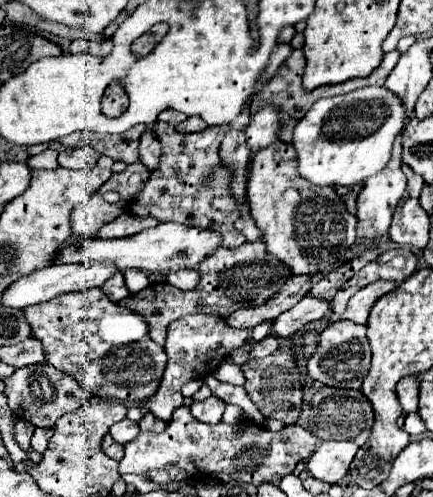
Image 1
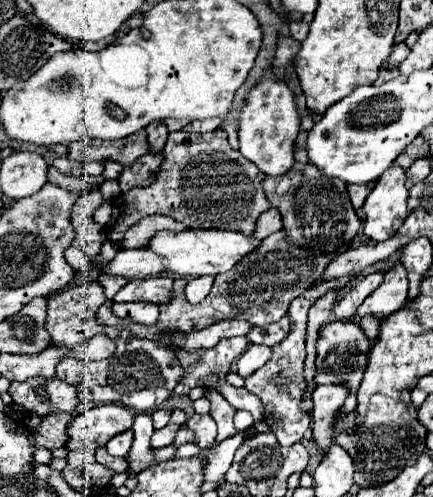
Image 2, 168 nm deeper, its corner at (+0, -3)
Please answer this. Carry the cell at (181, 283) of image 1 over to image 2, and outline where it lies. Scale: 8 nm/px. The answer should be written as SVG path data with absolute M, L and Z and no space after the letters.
M202 276L202 278L196 278L196 280L188 280L186 298L190 302L202 302L210 294L212 284L214 284L212 276Z

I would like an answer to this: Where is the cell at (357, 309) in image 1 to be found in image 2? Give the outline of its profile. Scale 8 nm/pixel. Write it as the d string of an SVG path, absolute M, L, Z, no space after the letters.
M398 262L384 274L384 282L362 302L362 308L358 308L358 316L364 316L366 312L374 312L376 316L390 316L406 304L406 298L408 276L402 262Z

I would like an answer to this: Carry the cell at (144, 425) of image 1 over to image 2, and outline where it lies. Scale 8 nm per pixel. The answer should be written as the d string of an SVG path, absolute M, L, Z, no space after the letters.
M158 408L158 410L152 414L152 418L154 418L154 428L156 428L156 430L164 428L164 426L168 424L168 420L170 420L170 414L172 414L172 410L168 410L168 408Z

